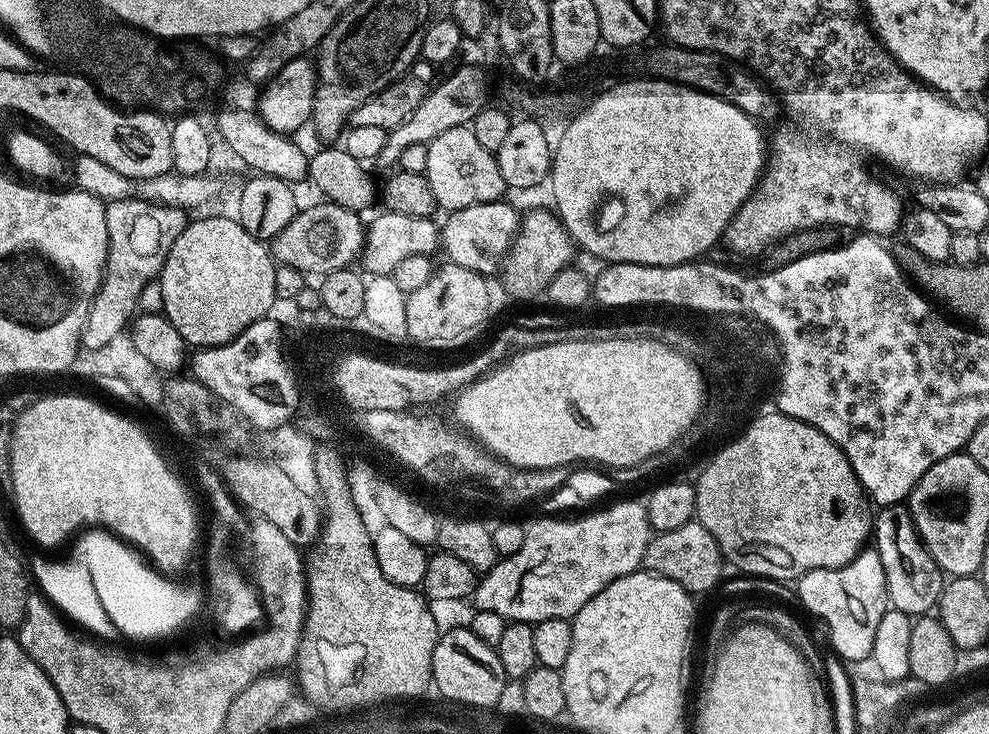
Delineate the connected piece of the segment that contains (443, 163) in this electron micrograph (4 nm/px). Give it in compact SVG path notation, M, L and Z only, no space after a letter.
M465 126L446 130L446 134L438 134L428 145L426 170L424 175L430 182L430 190L434 190L434 198L441 209L457 212L466 206L485 204L501 199L506 192L502 178L502 170L498 170L495 155L481 146L478 138L474 138L471 127Z

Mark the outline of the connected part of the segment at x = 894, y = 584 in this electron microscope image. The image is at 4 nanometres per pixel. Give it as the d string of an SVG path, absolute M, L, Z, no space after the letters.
M903 503L889 504L875 513L874 547L878 558L882 558L889 605L913 618L931 613L939 605L946 576L921 542L912 513Z

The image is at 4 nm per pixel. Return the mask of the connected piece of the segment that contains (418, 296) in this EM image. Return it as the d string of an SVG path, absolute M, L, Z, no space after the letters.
M451 262L437 267L432 273L430 282L426 282L419 290L407 293L406 330L408 340L416 343L420 348L433 348L436 352L448 352L451 348L464 348L471 340L480 336L484 323L488 320L490 305L485 301L484 276L474 270L466 270L466 266L458 266Z

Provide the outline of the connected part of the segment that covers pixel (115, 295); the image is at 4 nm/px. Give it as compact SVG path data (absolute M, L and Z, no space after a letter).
M129 198L107 201L108 261L104 267L104 280L100 283L100 291L92 300L88 321L82 333L82 344L85 349L95 350L106 346L115 335L123 333L129 327L130 321L137 315L142 290L146 290L146 286L159 277L174 242L178 242L178 234L182 234L182 230L190 223L189 217L184 216L187 216L185 209L175 208L169 204L158 204L154 200Z

